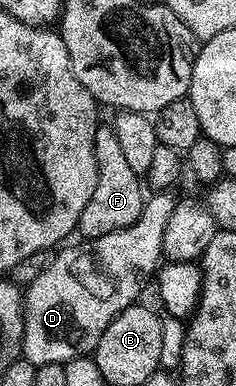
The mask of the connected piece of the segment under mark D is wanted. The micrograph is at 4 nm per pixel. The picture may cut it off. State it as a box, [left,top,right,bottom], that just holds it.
[22,192,177,368]

